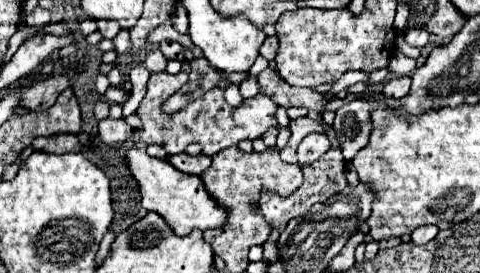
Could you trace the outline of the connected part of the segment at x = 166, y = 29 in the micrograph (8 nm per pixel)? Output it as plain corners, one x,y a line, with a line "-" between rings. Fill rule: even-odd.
168,20
165,23
161,24
159,27
157,27
157,29
153,31
153,33
149,34
147,40
152,44
159,44
163,40
176,41
182,46
189,49
194,48
194,44
192,43
189,34
182,35
178,33
174,29
171,20

